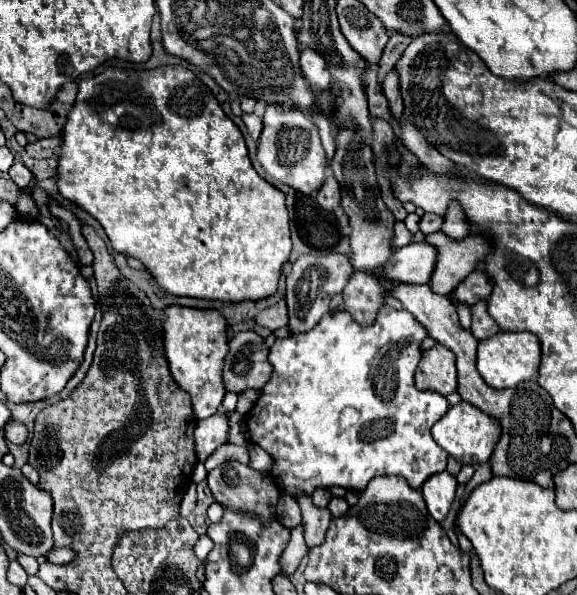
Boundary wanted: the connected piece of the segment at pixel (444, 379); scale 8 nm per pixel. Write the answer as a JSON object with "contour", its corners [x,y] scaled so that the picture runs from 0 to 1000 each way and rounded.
{"contour":[[[768,580],[737,590],[719,627],[719,647],[730,657],[754,657],[771,667],[778,661],[789,661],[792,657],[789,597]]]}

